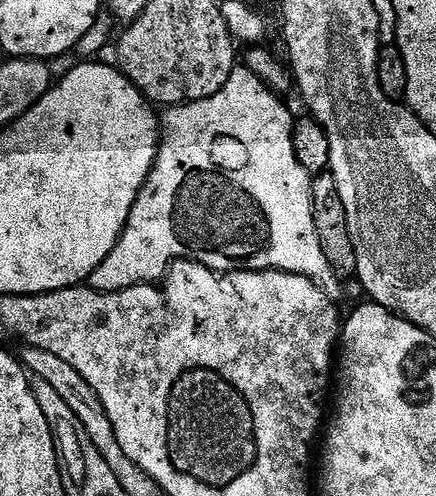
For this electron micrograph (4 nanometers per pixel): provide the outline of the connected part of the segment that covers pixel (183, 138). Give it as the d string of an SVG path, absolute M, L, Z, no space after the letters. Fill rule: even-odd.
M238 65L234 67L227 85L219 93L207 97L203 101L194 103L182 103L179 107L170 107L164 112L163 126L161 128L161 145L157 149L157 156L153 162L151 173L127 217L127 225L107 261L95 269L88 279L88 286L99 292L122 291L132 287L140 287L143 283L156 284L165 278L166 271L173 266L179 259L190 259L196 263L207 265L207 269L212 271L290 271L296 275L302 275L313 280L314 283L321 284L330 297L337 297L343 287L342 280L338 279L337 274L327 265L327 259L323 257L323 251L319 249L319 237L315 233L315 219L311 209L311 185L312 178L303 165L295 157L295 145L293 144L293 120L294 116L289 115L289 111L281 103L274 92L270 91L265 84L251 73L248 67Z

